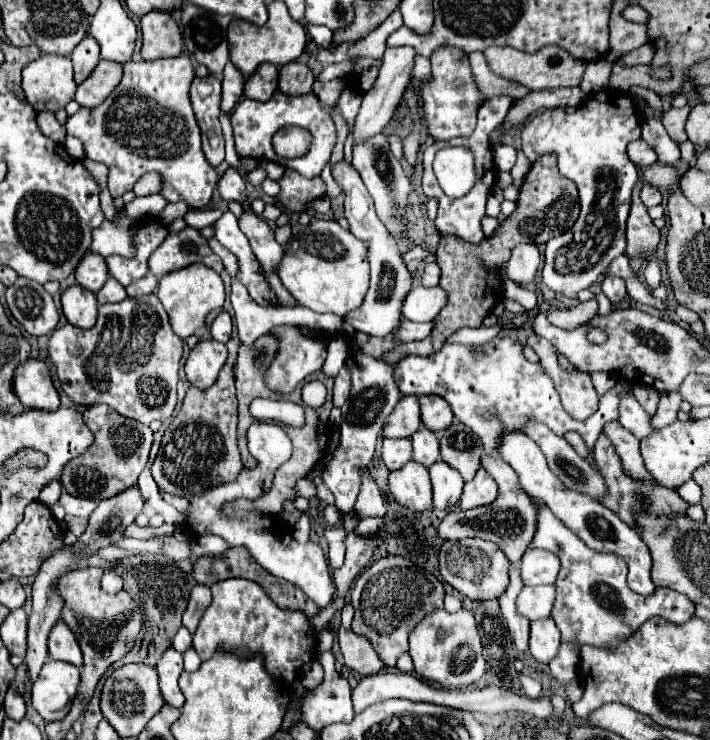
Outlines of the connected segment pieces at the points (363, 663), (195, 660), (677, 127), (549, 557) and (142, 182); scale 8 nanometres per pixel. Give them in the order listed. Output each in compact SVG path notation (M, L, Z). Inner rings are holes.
M340 626L338 644L340 644L340 652L344 656L344 664L348 668L356 670L358 674L370 676L384 668L378 654L372 648L372 644L364 636L358 636L352 630L344 630L344 626Z
M190 646L186 652L184 652L184 670L186 672L194 672L194 670L198 670L198 666L202 664L202 660L200 660L200 656L194 652L194 648Z
M686 106L686 108L682 108L682 110L672 108L672 110L668 110L668 112L662 116L662 124L666 126L666 132L668 132L668 134L670 134L670 138L672 138L674 142L678 142L678 144L688 140L686 132L684 132L684 124L686 124L688 112L690 112L690 108L688 108L688 106Z
M526 552L522 558L524 584L554 584L560 570L560 560L552 552Z
M150 172L137 181L133 187L133 191L137 197L158 194L161 190L161 185L161 176L156 172Z

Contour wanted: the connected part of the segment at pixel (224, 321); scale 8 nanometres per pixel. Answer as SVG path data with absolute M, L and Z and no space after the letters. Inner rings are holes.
M222 310L222 312L214 318L214 322L212 322L212 326L210 326L210 334L212 334L214 340L224 342L224 344L230 340L230 334L232 334L232 318L230 318L228 312Z

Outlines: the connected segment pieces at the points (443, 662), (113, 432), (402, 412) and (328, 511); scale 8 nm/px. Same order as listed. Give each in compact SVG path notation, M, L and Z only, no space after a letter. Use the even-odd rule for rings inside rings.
M466 608L448 614L446 610L434 610L410 632L410 656L414 670L420 678L438 682L444 688L472 686L484 674L484 656L480 634L472 612Z
M92 404L82 416L86 426L94 434L94 444L86 452L82 452L82 456L70 460L62 470L60 482L64 490L76 498L88 498L100 502L110 496L116 496L126 488L136 486L138 476L148 462L152 430L146 424L138 424L136 420L130 420L114 412L114 408L106 404Z
M402 396L392 414L386 418L382 434L386 438L410 438L418 430L418 426L420 426L418 396ZM416 414L418 414L418 424L414 424Z
M326 506L322 510L322 518L324 518L324 522L328 526L334 526L334 524L338 524L342 520L342 514L340 514L340 510L336 506Z

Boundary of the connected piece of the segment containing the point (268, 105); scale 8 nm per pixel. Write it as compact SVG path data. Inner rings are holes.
M274 92L272 100L268 102L254 102L244 98L232 112L230 116L232 122L232 130L234 130L234 140L236 140L236 152L240 156L248 156L248 158L256 158L256 160L270 160L276 164L282 164L290 170L296 170L298 174L306 176L306 178L316 178L320 176L322 168L328 164L332 148L336 144L336 130L334 130L334 122L330 118L330 114L326 112L326 108L320 104L318 96L314 92L304 94L304 96L286 96L282 92ZM284 126L300 126L304 130L308 130L312 134L312 144L308 148L308 152L300 158L288 160L288 158L280 158L274 148L272 148L272 136L278 128Z

